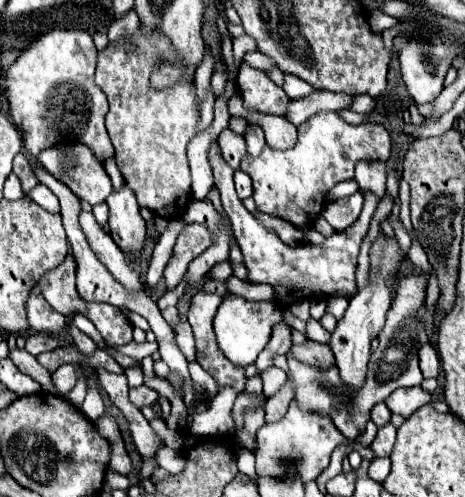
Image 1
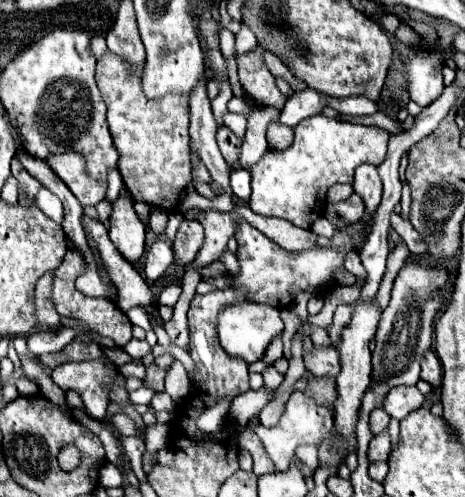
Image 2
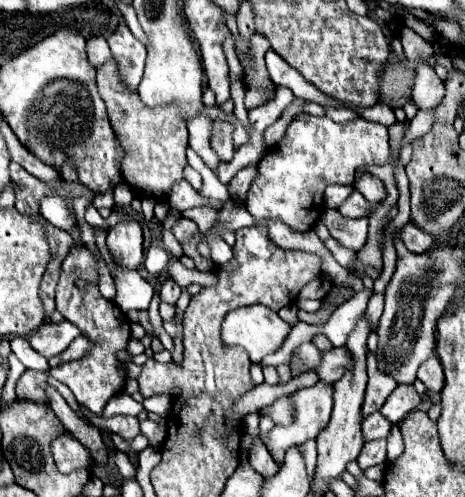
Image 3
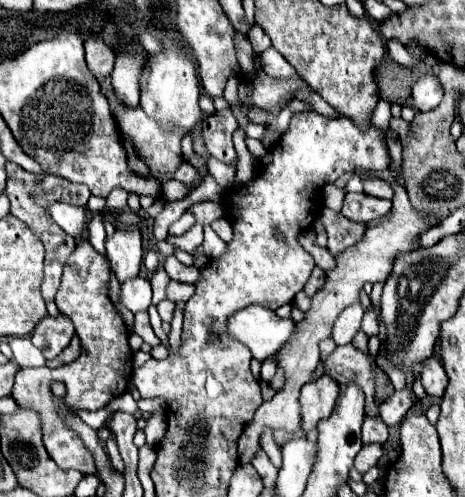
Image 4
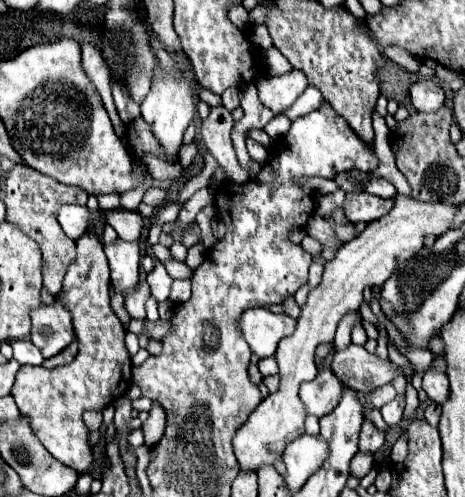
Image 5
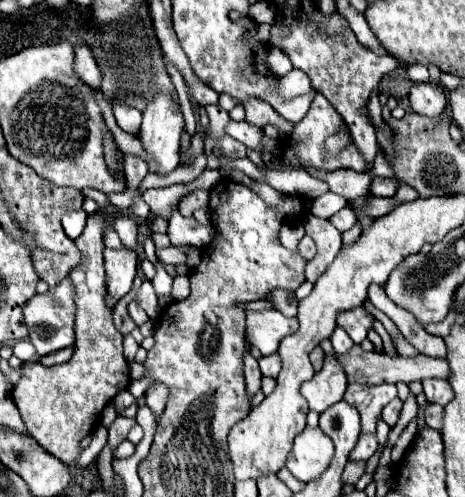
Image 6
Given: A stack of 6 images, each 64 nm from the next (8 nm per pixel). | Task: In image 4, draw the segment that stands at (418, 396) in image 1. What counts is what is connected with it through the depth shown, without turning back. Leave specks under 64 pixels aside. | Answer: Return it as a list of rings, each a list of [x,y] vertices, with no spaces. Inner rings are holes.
[[[398,390],[394,392],[392,398],[388,398],[386,402],[380,404],[380,418],[388,424],[388,426],[396,426],[402,422],[402,418],[406,416],[406,412],[412,408],[412,398],[410,392]]]

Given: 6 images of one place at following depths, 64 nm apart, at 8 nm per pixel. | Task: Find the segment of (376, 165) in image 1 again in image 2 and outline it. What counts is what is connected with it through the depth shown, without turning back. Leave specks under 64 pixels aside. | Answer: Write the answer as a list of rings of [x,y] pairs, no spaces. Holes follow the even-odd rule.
[[[364,164],[356,168],[356,178],[354,178],[354,192],[364,198],[365,213],[363,216],[364,224],[371,219],[372,212],[382,200],[382,180],[376,172],[374,166]]]

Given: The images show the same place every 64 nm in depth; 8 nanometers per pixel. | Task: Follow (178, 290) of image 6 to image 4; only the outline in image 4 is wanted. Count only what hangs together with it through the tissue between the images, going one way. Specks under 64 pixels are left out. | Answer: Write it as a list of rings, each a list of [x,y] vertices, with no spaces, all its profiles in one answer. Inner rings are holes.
[[[170,282],[168,284],[168,300],[172,302],[182,302],[182,300],[190,300],[190,296],[194,294],[194,284],[182,284],[182,282]]]

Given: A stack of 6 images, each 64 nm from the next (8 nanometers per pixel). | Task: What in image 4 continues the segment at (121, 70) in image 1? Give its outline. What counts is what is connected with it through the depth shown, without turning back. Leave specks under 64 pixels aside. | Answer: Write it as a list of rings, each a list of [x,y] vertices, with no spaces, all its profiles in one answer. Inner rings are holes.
[[[104,80],[102,84],[102,94],[108,98],[114,114],[116,114],[116,120],[118,120],[118,128],[120,128],[120,136],[122,136],[122,144],[128,152],[128,166],[130,170],[138,172],[138,174],[144,174],[144,176],[156,176],[156,178],[162,178],[164,174],[172,174],[178,164],[184,160],[182,158],[182,148],[180,148],[180,140],[182,140],[182,132],[162,132],[162,128],[152,120],[148,118],[142,108],[128,108],[128,106],[122,106],[114,92],[112,92],[112,86],[110,86],[110,80]]]

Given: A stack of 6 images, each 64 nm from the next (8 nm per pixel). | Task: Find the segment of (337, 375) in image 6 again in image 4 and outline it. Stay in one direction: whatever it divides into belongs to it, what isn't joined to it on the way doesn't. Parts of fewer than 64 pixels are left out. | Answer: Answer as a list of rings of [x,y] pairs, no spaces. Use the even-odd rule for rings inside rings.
[[[320,376],[318,380],[304,384],[300,390],[302,404],[302,430],[294,438],[306,438],[308,428],[314,428],[322,418],[328,418],[334,410],[334,402],[340,394],[340,386],[330,376]]]

